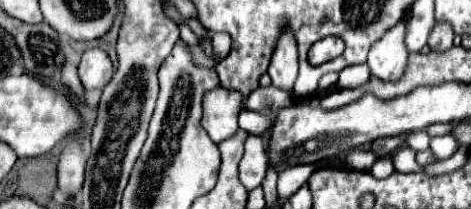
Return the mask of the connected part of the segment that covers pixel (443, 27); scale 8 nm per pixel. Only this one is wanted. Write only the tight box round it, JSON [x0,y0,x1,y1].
[430,23,454,51]

